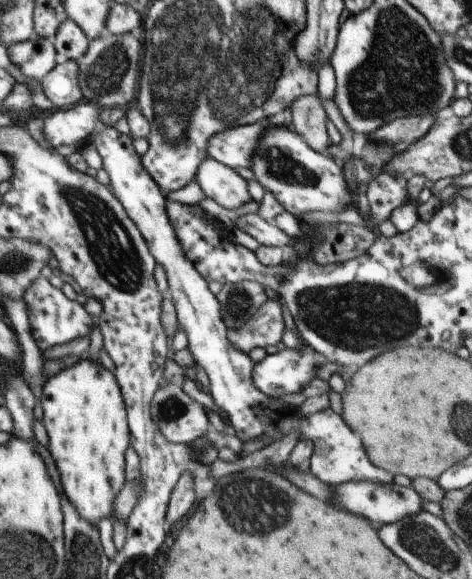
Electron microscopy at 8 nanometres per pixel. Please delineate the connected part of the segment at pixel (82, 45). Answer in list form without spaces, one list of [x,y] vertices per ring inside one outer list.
[[[71,18],[57,28],[54,48],[69,60],[79,61],[89,47],[87,36]]]

